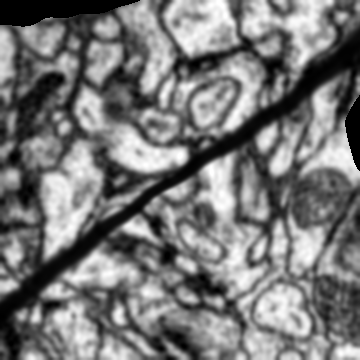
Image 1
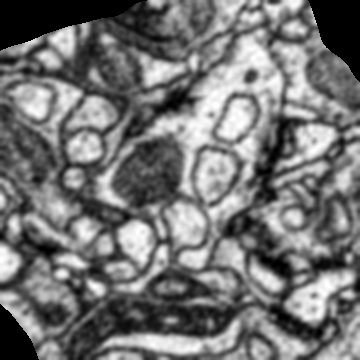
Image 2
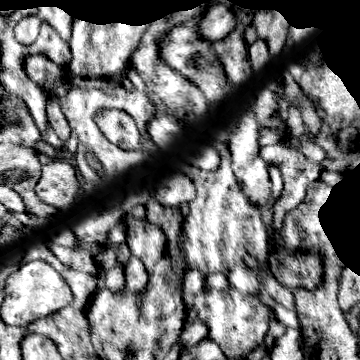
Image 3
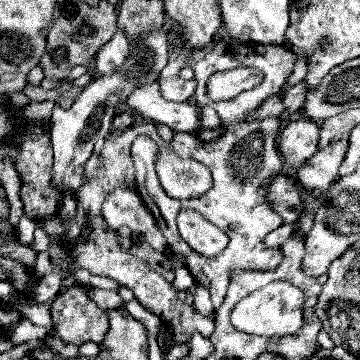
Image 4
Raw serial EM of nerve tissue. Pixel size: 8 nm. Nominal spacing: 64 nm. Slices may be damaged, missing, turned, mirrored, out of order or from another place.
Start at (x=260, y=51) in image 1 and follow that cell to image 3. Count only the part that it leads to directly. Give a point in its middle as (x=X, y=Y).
(x=43, y=72)

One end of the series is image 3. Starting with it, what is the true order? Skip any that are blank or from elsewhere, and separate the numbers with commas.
3, 1, 4, 2

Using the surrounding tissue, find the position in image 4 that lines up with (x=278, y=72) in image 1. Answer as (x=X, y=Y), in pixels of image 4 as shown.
(x=308, y=70)

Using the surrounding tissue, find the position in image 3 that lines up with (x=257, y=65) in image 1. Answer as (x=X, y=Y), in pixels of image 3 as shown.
(x=69, y=99)

